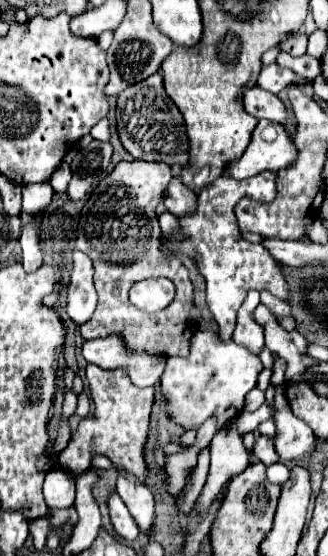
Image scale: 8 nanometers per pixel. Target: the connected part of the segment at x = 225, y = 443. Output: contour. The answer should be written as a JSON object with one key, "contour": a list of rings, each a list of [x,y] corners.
{"contour":[[[236,419],[216,433],[210,447],[210,473],[204,491],[198,497],[198,507],[194,509],[196,515],[210,505],[232,475],[242,473],[252,461],[252,451],[244,447],[244,435],[236,431]]]}

